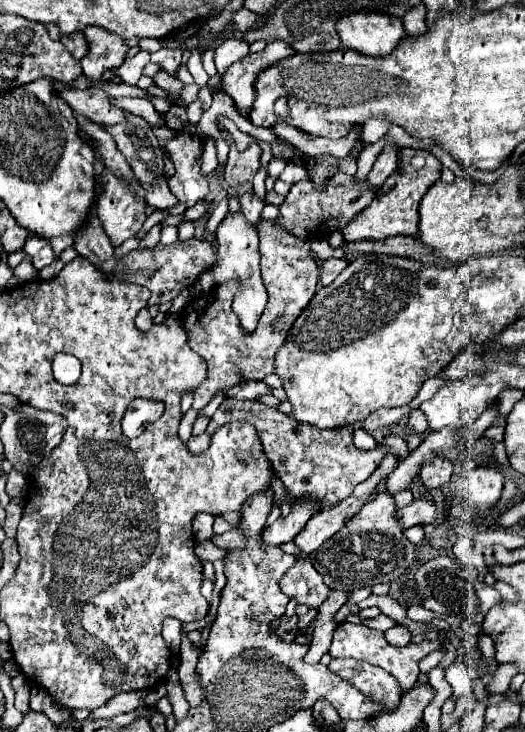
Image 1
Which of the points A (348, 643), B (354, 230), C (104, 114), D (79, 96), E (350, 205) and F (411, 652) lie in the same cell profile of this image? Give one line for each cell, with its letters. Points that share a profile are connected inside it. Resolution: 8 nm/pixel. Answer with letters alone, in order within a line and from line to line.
A F
B
C D
E

